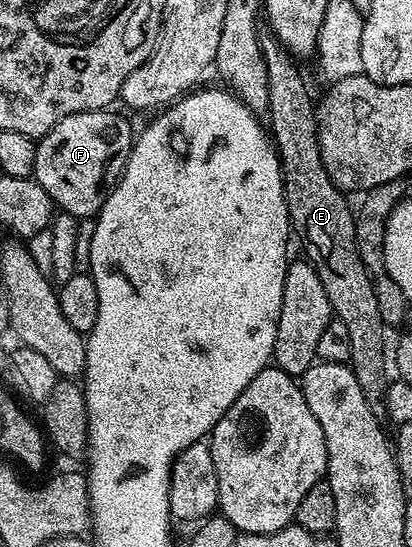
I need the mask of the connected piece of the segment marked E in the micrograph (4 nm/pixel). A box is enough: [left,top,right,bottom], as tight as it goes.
[258,30,388,405]

